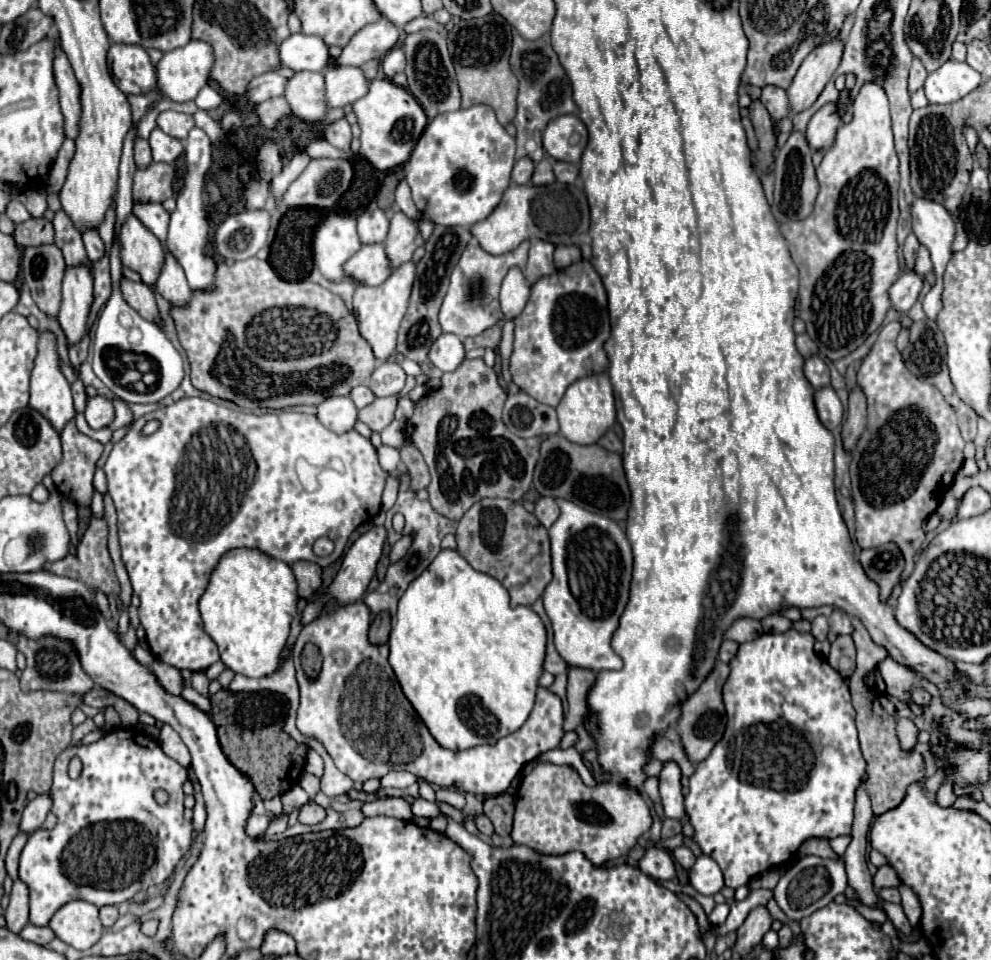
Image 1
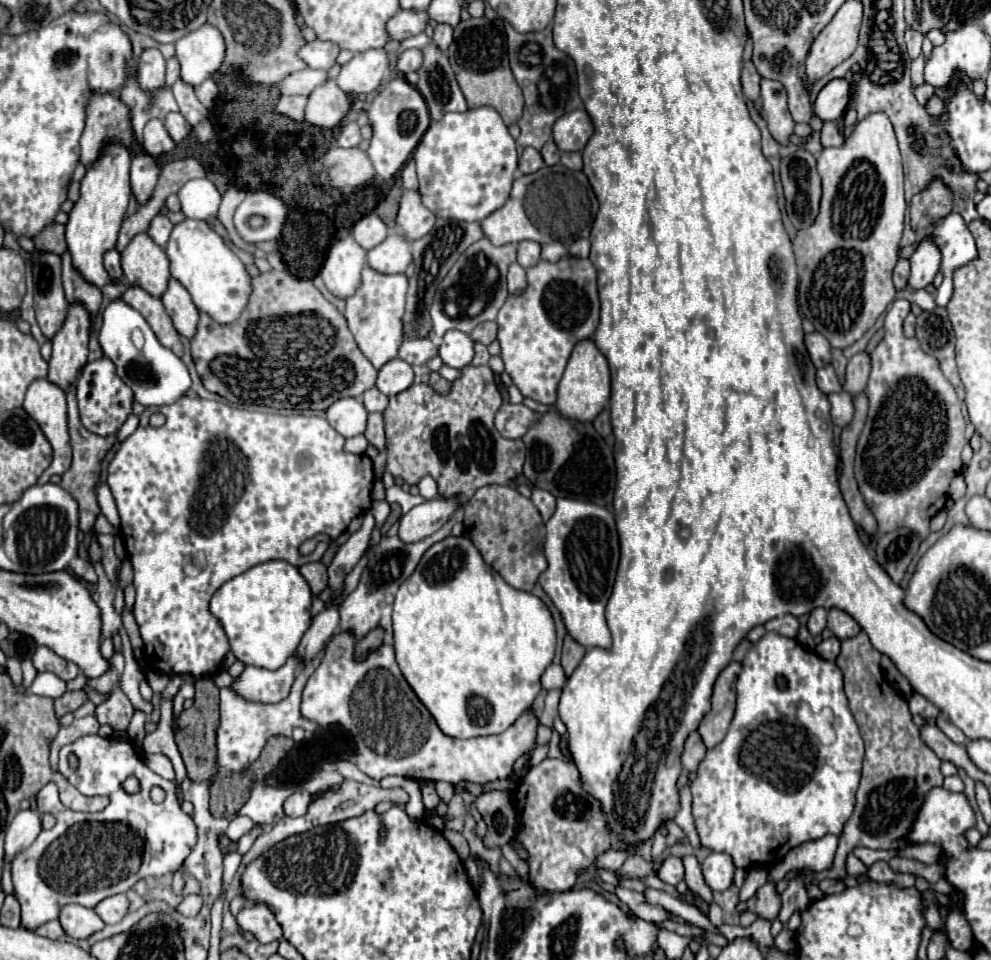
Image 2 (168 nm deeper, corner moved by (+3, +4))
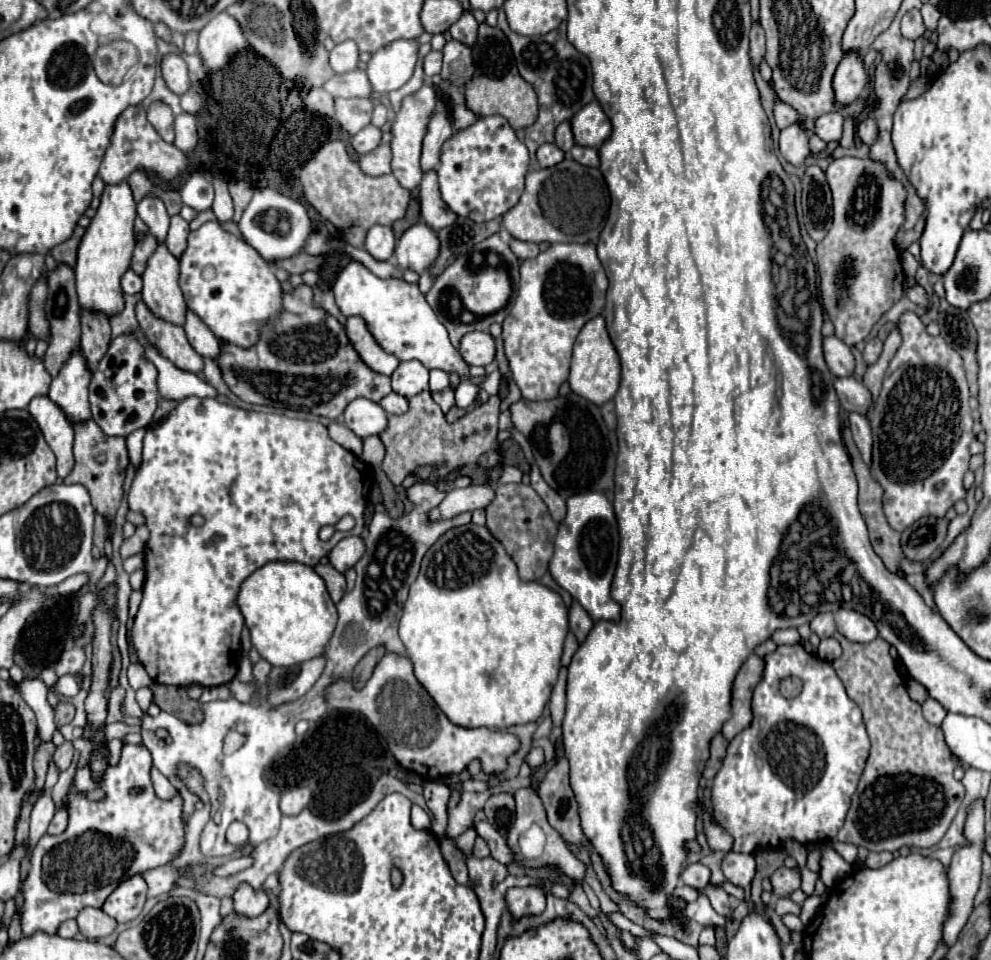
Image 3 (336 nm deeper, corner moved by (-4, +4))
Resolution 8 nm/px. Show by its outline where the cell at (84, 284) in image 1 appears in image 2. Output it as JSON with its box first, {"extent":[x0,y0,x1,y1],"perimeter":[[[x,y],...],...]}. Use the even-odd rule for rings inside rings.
{"extent":[48,304,88,392],"perimeter":[[[72,304],[62,330],[52,340],[54,348],[48,362],[48,380],[64,392],[76,384],[80,368],[88,360],[88,336],[88,312],[80,304]]]}

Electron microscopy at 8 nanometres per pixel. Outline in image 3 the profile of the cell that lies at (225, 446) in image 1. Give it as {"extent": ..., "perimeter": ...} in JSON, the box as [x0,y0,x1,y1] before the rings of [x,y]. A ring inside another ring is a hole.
{"extent":[129,398,373,686],"perimeter":[[[185,398],[173,408],[161,422],[153,424],[147,428],[145,438],[143,438],[143,454],[141,454],[141,464],[135,470],[131,488],[129,488],[129,510],[143,514],[145,526],[149,528],[149,540],[145,544],[145,584],[143,584],[143,600],[139,606],[139,612],[135,616],[133,624],[133,646],[137,650],[137,656],[141,664],[145,666],[147,674],[161,684],[169,686],[191,686],[191,684],[201,684],[201,686],[221,686],[227,684],[235,678],[237,666],[239,666],[239,636],[243,630],[243,618],[241,612],[235,606],[235,596],[241,586],[241,582],[253,574],[253,570],[261,568],[267,562],[273,560],[287,560],[287,562],[301,562],[307,566],[317,566],[317,562],[331,552],[331,548],[347,536],[359,536],[363,532],[363,514],[365,514],[365,504],[369,498],[369,488],[373,484],[371,468],[357,458],[353,452],[345,450],[341,444],[331,440],[327,428],[321,422],[313,420],[301,420],[301,418],[287,418],[281,414],[265,414],[265,412],[251,412],[243,408],[235,408],[227,402],[221,402],[217,398]],[[195,514],[203,516],[203,526],[193,526],[191,518]],[[343,516],[353,516],[355,518],[355,528],[349,532],[335,532],[331,540],[323,542],[319,540],[319,530],[321,526],[329,524],[335,526]]]}

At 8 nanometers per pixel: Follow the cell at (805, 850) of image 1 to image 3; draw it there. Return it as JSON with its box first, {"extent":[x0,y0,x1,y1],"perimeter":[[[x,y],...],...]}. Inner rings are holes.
{"extent":[833,634,965,852],"perimeter":[[[835,634],[835,638],[843,646],[843,654],[841,658],[837,658],[837,662],[833,662],[833,668],[843,680],[847,696],[861,708],[863,720],[871,738],[871,754],[861,774],[859,786],[853,794],[849,814],[845,818],[843,842],[855,844],[855,846],[867,846],[867,826],[863,826],[863,822],[879,820],[875,824],[883,824],[883,850],[897,852],[903,846],[931,848],[947,832],[965,796],[963,784],[953,778],[955,762],[951,760],[951,752],[943,740],[943,732],[939,726],[929,724],[921,714],[921,704],[909,698],[907,686],[897,672],[895,660],[889,656],[889,644],[885,640],[875,638],[873,642],[867,642],[867,644],[855,644],[843,638],[841,634]]]}

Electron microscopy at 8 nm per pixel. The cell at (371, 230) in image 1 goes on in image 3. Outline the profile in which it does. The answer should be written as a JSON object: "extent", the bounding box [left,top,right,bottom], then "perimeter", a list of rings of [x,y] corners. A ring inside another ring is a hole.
{"extent":[365,226,395,260],"perimeter":[[[373,226],[365,236],[365,250],[377,260],[389,260],[395,250],[395,236],[391,226]]]}

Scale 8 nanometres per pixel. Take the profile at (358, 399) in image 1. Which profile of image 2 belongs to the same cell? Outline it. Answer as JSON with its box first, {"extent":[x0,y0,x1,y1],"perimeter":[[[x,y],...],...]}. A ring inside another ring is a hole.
{"extent":[362,388,388,412],"perimeter":[[[370,388],[364,392],[362,402],[368,412],[384,412],[388,406],[388,396],[384,396],[378,388]]]}

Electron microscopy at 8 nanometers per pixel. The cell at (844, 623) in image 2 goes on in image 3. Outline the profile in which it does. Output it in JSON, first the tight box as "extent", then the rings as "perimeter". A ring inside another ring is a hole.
{"extent":[835,610,877,642],"perimeter":[[[837,610],[835,612],[837,630],[851,642],[871,642],[877,638],[877,628],[869,618],[857,614],[855,610]]]}

